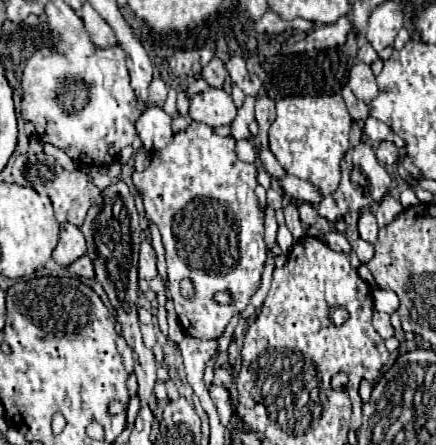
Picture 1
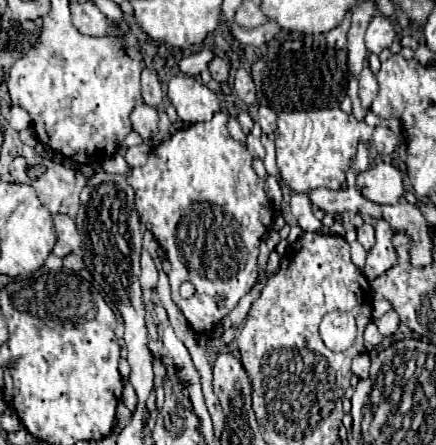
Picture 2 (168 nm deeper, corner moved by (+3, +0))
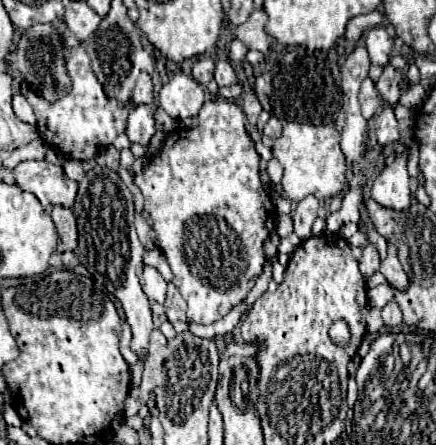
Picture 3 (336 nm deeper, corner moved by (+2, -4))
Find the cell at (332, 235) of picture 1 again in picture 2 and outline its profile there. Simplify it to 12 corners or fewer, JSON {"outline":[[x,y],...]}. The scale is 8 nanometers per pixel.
{"outline":[[289,190],[291,212],[305,232],[329,234],[305,194]]}

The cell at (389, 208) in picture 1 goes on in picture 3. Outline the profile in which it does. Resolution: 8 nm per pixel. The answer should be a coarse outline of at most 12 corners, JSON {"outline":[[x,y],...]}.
{"outline":[[388,244],[388,256],[380,272],[396,290],[410,284],[406,272],[396,258],[396,248]]}

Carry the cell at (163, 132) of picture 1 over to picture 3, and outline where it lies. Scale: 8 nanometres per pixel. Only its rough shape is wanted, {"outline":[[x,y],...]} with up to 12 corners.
{"outline":[[134,106],[126,124],[130,142],[148,146],[156,128],[152,108]]}

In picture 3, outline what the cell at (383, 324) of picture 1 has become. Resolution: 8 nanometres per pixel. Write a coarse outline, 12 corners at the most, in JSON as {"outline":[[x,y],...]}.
{"outline":[[388,302],[382,320],[388,328],[402,322],[402,312],[396,302]]}

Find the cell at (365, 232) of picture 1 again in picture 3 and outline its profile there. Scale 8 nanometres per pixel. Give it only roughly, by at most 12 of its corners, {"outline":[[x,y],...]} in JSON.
{"outline":[[368,242],[360,262],[364,280],[380,270],[380,258]]}

